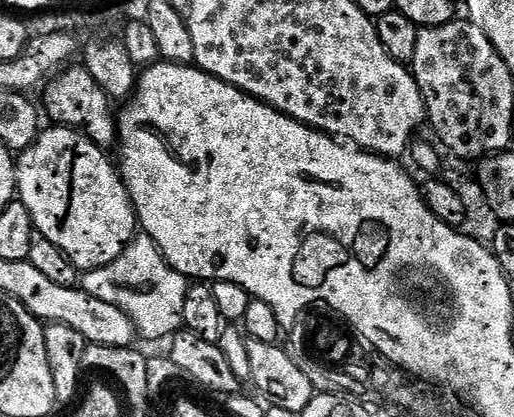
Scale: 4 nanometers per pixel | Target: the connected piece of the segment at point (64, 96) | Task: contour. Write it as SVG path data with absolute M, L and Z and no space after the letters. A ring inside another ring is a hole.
M81 63L70 64L64 72L57 76L54 76L44 86L44 89L46 88L45 109L43 105L44 116L46 118L49 116L53 125L62 125L68 129L79 131L87 139L91 139L91 143L95 143L100 149L116 150L118 143L115 105L109 100L103 87L99 87L99 83L95 83L95 79L91 79L91 75Z

